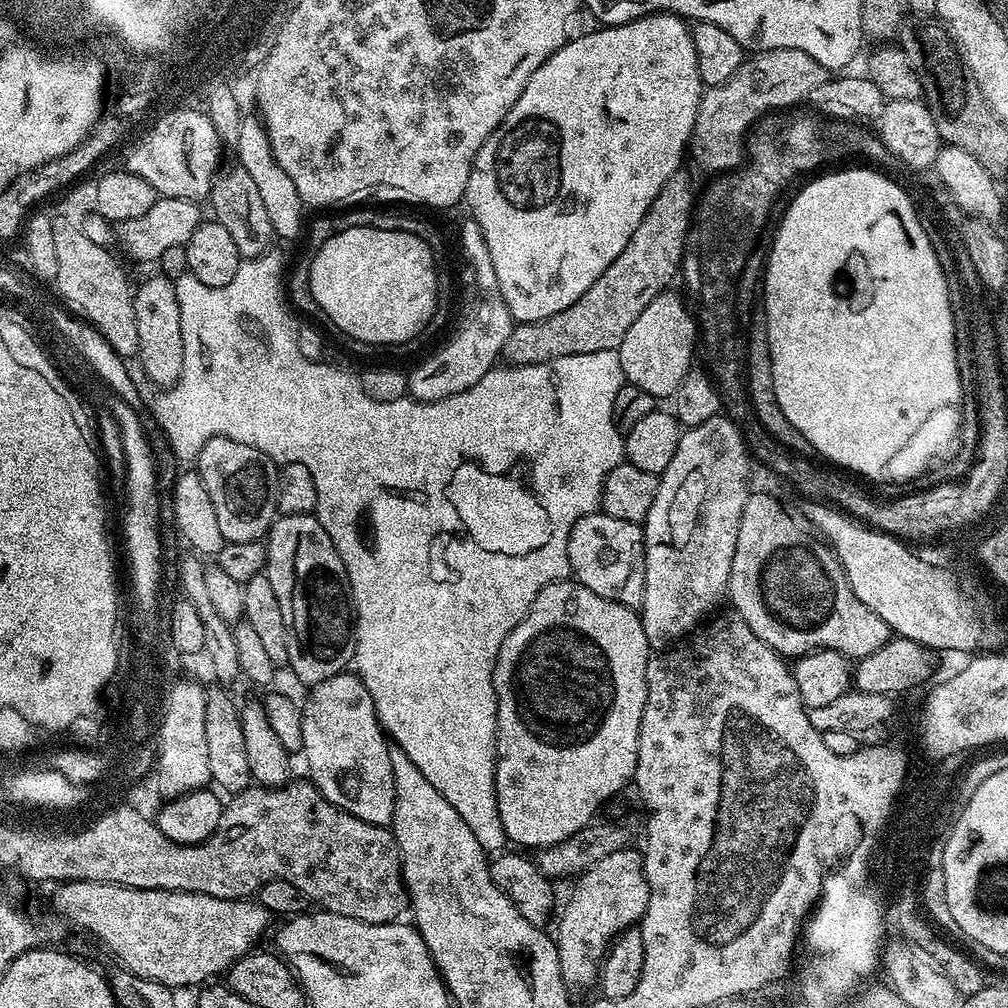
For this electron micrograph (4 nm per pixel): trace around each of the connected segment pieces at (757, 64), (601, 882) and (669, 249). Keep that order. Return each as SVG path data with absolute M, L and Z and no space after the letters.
M775 48L769 52L757 52L749 55L740 65L739 70L726 82L703 89L696 115L696 125L690 141L690 160L692 158L702 171L712 172L711 174L723 174L739 168L746 160L746 137L752 131L753 124L773 110L788 110L799 105L796 103L807 98L810 90L814 90L814 86L826 82L829 78L829 69L814 62L814 58L810 58L810 54L806 54L802 50Z
M635 847L614 850L602 862L594 862L581 872L572 888L572 897L560 916L560 925L554 931L562 974L569 985L592 984L598 980L604 953L621 932L639 925L646 914L650 890L644 873L644 857Z
M683 171L675 172L664 183L662 190L658 190L658 198L654 198L654 202L650 202L650 210L642 218L642 222L638 222L638 230L634 230L634 234L630 238L630 242L626 242L622 254L618 254L618 258L614 258L614 262L610 262L610 266L606 266L606 270L594 282L594 286L590 286L590 290L586 290L586 294L582 294L582 298L578 298L578 302L574 302L566 310L558 310L558 314L545 320L520 322L513 326L510 330L510 338L506 338L502 353L503 359L509 365L541 364L563 356L594 354L598 350L617 351L626 332L637 321L642 310L645 310L654 298L658 298L660 292L665 291L671 285L668 283L675 276L677 279L678 273L681 271L684 243L688 237L694 211L692 184L684 175Z

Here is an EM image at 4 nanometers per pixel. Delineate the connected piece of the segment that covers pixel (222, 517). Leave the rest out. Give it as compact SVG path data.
M225 436L210 438L202 446L194 461L195 471L200 473L202 486L214 502L214 514L218 518L218 530L227 543L263 541L267 537L273 520L277 519L276 491L278 465L266 454L234 442Z

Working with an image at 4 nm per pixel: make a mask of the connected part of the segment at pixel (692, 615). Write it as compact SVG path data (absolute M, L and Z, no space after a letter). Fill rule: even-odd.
M724 414L681 433L678 450L666 470L659 475L654 506L650 506L650 514L646 514L642 525L646 594L638 615L646 630L649 649L663 650L685 639L709 615L707 612L720 599L725 599L730 566L734 562L734 546L738 546L738 526L750 495L750 462L752 460L741 429Z

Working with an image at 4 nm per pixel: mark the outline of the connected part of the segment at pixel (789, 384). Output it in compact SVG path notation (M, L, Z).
M868 166L860 167L864 168L852 168L849 172L832 170L809 179L788 205L784 219L780 221L776 236L772 239L762 273L762 311L766 314L770 358L774 366L774 394L778 394L778 406L782 406L782 414L786 414L794 430L806 438L813 453L821 452L826 459L852 472L861 472L872 480L880 480L884 471L887 468L889 471L895 461L900 444L904 444L904 440L916 432L916 424L920 424L924 416L929 416L932 408L940 408L944 400L952 400L952 396L956 396L956 373L959 370L952 368L952 316L948 316L951 298L947 278L923 230L916 205L903 187L900 189L894 181L887 180L880 173L883 171Z

